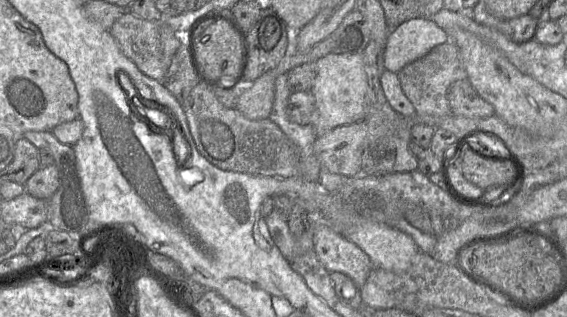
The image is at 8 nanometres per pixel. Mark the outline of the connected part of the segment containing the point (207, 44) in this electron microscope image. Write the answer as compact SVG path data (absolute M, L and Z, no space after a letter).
M222 19L202 23L194 35L194 53L207 82L235 80L240 71L241 41L238 33Z

